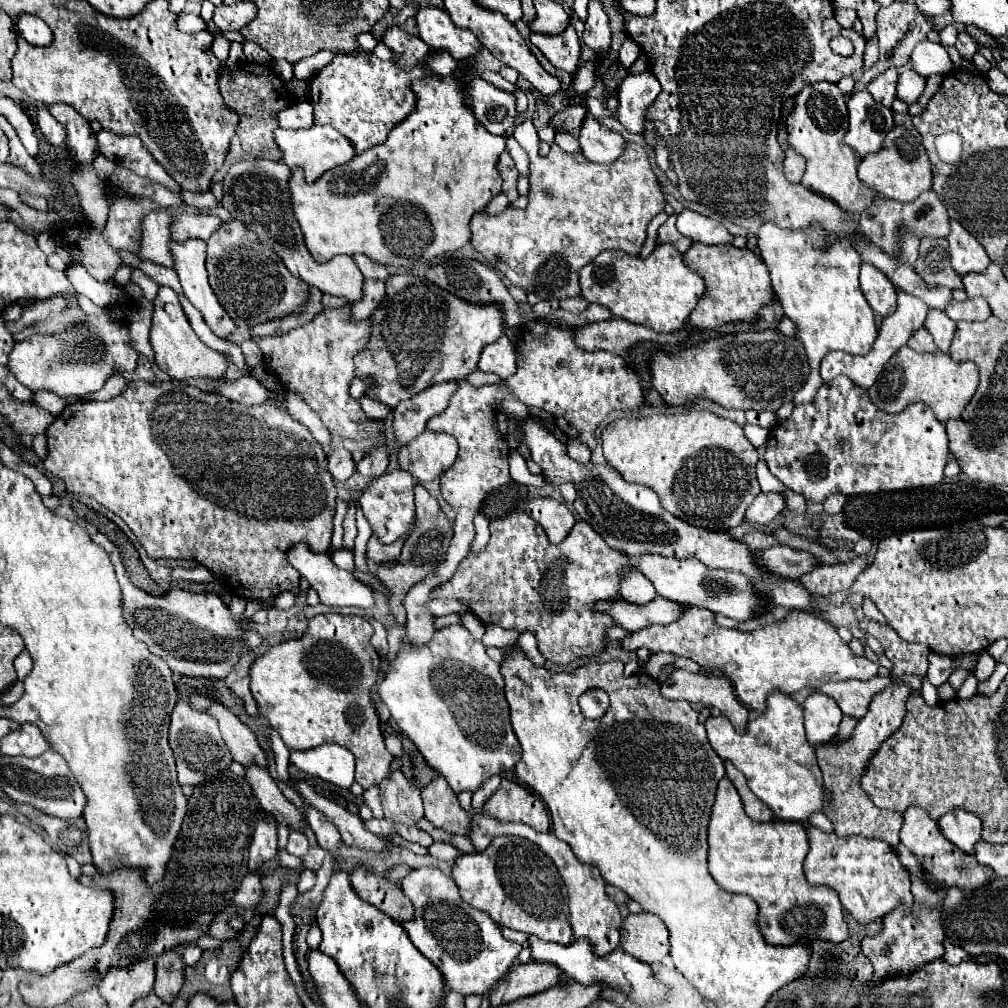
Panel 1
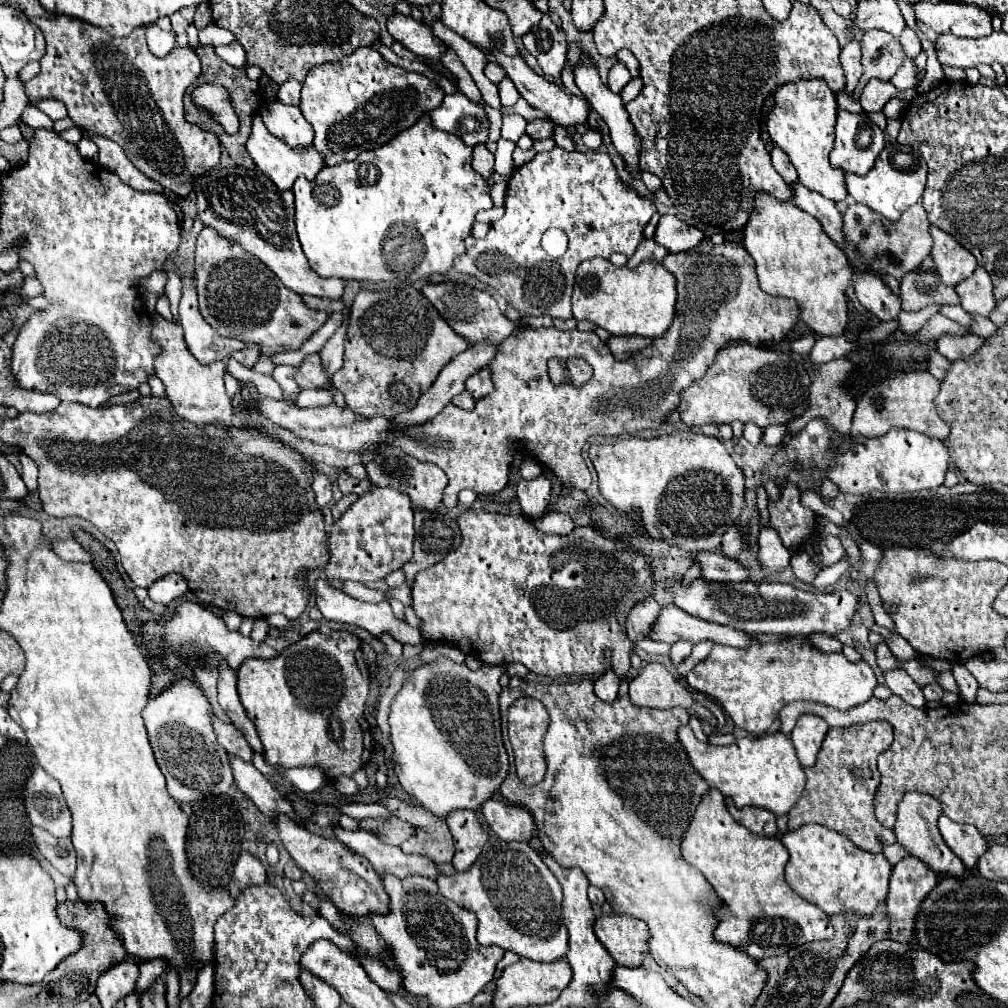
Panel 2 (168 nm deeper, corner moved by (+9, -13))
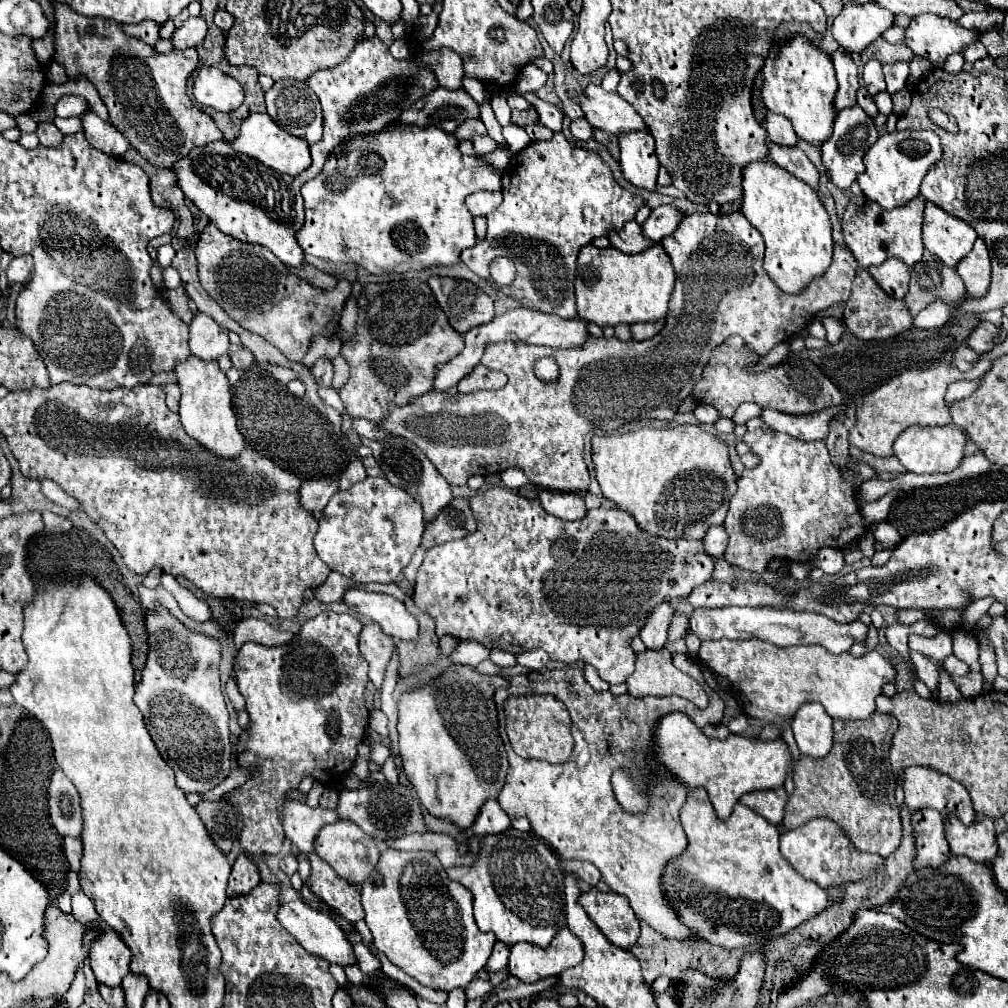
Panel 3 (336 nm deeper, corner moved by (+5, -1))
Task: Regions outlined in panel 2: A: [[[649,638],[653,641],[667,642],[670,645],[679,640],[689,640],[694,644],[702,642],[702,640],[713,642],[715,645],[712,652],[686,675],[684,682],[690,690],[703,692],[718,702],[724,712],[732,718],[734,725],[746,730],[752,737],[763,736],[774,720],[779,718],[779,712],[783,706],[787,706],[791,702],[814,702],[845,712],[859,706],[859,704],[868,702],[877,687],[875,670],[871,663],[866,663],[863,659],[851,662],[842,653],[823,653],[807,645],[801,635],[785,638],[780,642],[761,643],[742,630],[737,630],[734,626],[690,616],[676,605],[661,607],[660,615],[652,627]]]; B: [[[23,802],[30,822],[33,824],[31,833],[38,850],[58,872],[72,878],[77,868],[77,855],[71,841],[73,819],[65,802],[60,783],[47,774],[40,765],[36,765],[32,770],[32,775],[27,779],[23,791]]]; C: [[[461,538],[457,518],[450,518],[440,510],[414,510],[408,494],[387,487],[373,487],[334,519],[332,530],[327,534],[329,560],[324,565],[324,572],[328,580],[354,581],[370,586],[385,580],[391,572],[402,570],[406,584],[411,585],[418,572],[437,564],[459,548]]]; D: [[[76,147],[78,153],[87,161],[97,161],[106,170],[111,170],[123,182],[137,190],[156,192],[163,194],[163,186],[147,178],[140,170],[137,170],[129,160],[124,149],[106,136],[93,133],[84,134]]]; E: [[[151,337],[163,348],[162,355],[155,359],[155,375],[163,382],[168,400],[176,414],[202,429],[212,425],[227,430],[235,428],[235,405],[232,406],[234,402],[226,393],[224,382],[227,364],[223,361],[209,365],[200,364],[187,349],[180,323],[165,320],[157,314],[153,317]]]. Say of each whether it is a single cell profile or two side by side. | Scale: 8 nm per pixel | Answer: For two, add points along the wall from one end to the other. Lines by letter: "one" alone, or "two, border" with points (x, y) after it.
A: two, border (761, 643), (742, 648), (721, 644), (715, 645)
B: two, border (33, 827), (41, 827), (56, 837), (70, 839)
C: two, border (414, 510), (412, 554), (401, 569)
D: two, border (86, 134), (97, 148), (98, 157), (96, 160)
E: one

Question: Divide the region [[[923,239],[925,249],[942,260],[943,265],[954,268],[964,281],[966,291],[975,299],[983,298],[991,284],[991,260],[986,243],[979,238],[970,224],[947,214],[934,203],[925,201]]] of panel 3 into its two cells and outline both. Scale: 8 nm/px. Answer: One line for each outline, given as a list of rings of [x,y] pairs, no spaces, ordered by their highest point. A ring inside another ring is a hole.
[[[925,201],[923,239],[925,249],[956,269],[962,258],[970,254],[979,238],[970,224],[947,214],[934,203]]]
[[[982,238],[976,240],[973,250],[962,258],[955,270],[964,281],[967,293],[973,298],[983,298],[988,293],[991,284],[991,260]]]

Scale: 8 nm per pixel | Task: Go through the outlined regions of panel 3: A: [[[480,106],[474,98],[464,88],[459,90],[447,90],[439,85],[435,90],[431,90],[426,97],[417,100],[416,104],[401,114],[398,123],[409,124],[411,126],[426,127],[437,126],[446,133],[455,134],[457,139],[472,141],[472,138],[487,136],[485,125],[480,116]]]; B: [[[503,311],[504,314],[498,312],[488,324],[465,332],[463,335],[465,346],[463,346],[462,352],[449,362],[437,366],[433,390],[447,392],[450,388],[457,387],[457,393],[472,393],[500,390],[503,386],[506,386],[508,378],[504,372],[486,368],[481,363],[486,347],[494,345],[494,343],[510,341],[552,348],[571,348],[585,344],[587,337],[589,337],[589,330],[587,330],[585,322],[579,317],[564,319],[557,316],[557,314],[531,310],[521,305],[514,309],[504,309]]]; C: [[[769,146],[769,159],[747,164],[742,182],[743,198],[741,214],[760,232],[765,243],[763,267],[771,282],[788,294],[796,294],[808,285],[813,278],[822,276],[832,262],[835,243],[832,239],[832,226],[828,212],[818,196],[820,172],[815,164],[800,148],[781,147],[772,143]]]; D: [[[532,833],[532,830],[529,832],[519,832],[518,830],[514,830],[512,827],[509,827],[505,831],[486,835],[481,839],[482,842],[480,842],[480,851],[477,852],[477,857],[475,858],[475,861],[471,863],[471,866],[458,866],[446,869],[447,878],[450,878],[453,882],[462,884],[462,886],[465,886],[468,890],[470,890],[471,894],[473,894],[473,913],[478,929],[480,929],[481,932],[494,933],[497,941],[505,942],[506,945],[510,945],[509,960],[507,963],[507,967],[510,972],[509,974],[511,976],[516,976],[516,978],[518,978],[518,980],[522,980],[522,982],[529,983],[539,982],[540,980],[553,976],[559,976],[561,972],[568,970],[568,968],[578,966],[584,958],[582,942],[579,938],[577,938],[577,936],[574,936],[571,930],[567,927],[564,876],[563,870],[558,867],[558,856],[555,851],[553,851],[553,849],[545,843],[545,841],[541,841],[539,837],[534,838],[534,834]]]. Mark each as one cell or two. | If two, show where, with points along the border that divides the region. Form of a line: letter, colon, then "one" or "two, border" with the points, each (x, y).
A: two, border (478, 119), (469, 118), (465, 120), (455, 130), (455, 133)
B: two, border (481, 363), (478, 363), (457, 386)
C: two, border (769, 160), (775, 161), (816, 193)
D: two, border (566, 927), (545, 947), (528, 941), (517, 941), (510, 945)

